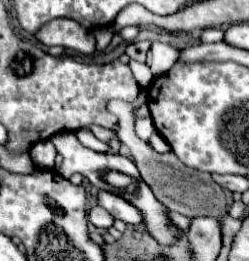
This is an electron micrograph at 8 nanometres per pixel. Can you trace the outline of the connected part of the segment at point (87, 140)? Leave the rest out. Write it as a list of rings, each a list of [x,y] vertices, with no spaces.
[[[80,128],[80,130],[76,130],[76,132],[72,132],[84,146],[88,146],[88,148],[92,148],[92,150],[96,150],[96,152],[110,152],[110,146],[108,144],[104,144],[104,142],[100,142],[90,130],[86,130],[86,128]]]

